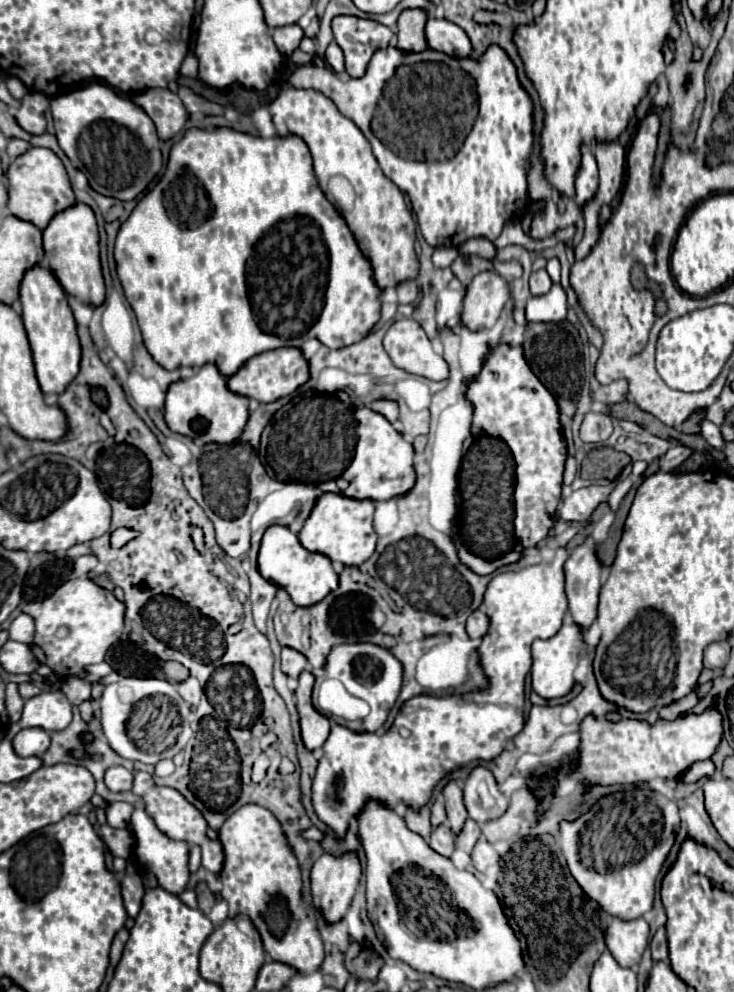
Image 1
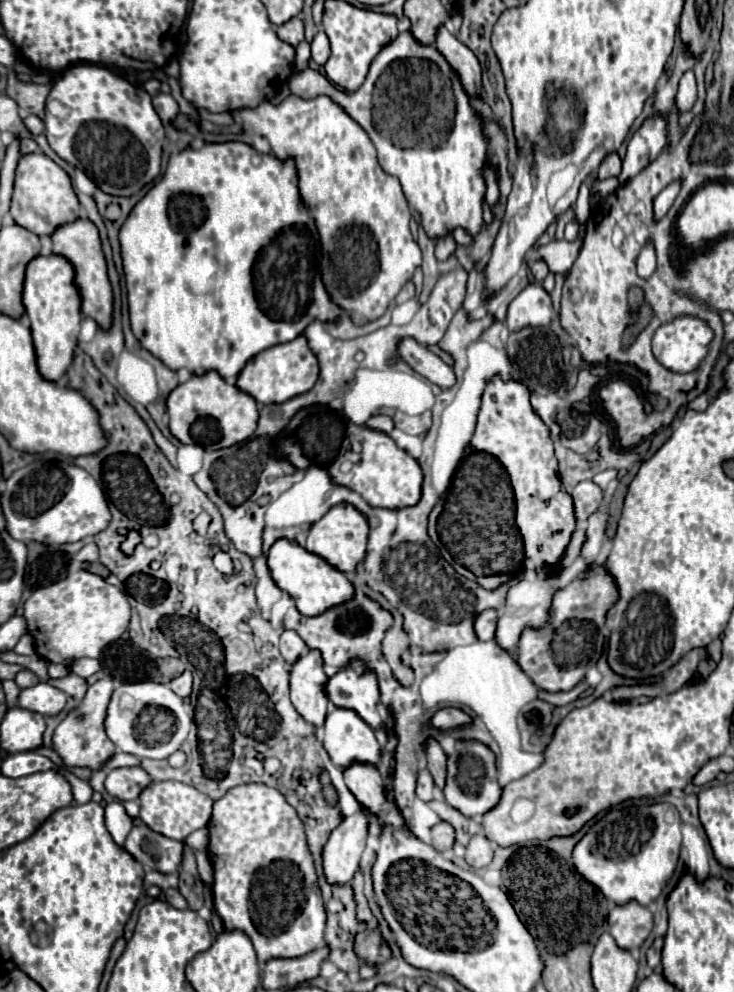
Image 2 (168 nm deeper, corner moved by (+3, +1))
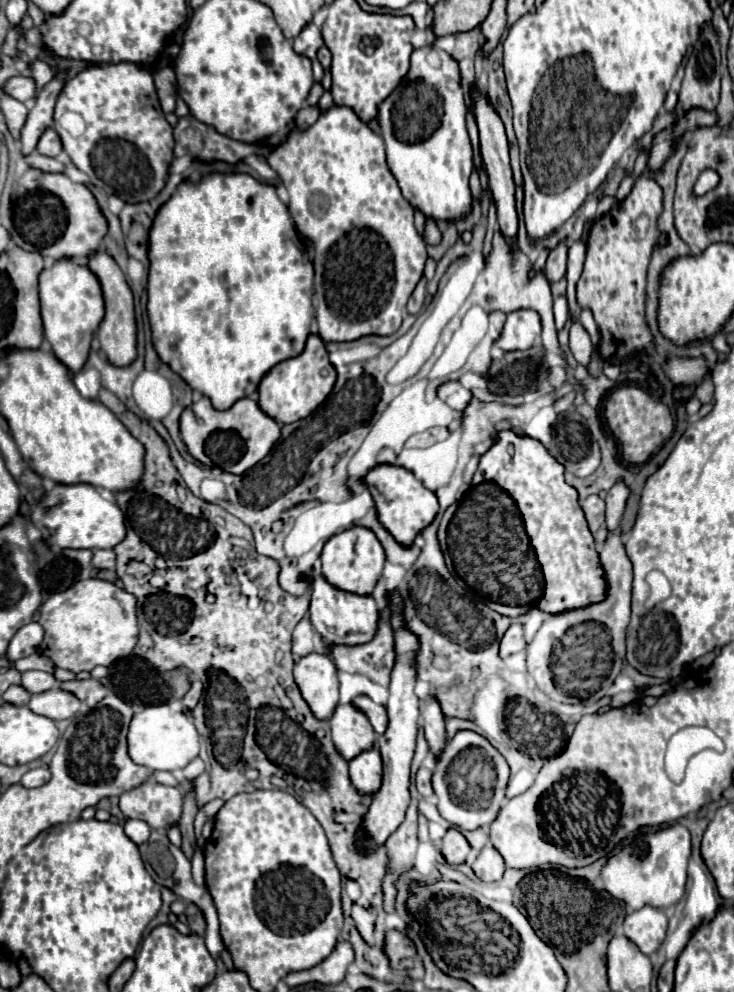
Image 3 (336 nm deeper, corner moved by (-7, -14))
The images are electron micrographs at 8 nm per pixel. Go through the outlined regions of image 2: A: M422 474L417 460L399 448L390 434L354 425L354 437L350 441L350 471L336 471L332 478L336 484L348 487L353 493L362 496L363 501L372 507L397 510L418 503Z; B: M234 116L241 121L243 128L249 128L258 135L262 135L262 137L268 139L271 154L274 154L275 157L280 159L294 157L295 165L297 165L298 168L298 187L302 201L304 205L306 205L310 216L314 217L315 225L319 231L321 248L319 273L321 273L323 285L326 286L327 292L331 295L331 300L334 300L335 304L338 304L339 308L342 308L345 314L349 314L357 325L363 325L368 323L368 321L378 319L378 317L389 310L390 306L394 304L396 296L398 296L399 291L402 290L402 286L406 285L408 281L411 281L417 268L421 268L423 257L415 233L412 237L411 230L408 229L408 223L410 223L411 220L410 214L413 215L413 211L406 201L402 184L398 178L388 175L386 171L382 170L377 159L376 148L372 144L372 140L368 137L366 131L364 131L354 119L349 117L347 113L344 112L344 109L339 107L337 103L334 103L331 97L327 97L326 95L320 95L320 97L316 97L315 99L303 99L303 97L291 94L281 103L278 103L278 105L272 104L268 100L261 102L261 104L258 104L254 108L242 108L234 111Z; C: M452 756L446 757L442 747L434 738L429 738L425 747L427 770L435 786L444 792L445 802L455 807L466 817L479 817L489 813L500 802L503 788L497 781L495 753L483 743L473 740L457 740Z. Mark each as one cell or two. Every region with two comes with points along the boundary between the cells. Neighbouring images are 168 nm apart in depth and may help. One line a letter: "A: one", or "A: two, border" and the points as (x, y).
A: one
B: one
C: two, border (447, 758), (446, 774), (443, 790)

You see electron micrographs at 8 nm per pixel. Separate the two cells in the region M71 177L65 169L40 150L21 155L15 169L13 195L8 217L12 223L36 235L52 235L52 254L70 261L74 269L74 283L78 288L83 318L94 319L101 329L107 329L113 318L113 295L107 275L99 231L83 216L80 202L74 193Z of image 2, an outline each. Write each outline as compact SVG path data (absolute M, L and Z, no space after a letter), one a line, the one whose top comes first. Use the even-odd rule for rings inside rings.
M40 150L21 155L15 169L13 195L8 212L8 217L12 215L10 221L36 235L52 235L60 225L81 218L82 208L70 178L65 169Z
M82 216L69 224L60 225L52 233L52 254L61 255L70 261L74 269L74 283L78 288L83 318L94 319L101 329L107 329L113 318L113 295L107 275L107 262L104 258L99 231L88 219Z

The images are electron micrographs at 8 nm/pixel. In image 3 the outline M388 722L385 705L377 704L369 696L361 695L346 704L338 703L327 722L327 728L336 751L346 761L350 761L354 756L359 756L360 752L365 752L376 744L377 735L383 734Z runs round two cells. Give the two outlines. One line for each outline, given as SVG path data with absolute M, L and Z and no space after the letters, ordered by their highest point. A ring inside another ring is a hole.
M361 695L353 698L352 703L356 708L368 716L369 723L372 724L373 731L377 735L383 734L388 727L388 715L385 705L377 704L369 696Z
M352 701L338 703L327 722L327 728L336 751L346 761L369 750L377 741L377 734L373 731L368 716L356 708Z

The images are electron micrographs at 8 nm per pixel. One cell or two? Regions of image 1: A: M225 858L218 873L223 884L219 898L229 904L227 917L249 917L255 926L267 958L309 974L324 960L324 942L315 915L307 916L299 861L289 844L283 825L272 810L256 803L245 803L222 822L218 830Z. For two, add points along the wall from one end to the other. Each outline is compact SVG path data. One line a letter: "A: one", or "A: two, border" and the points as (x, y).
A: one

